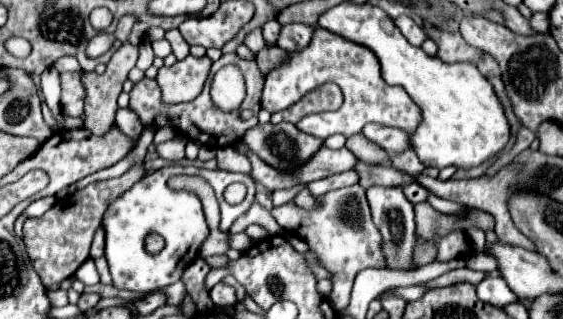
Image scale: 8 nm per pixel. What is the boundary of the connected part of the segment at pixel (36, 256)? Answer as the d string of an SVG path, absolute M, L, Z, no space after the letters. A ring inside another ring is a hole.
M143 163L133 165L121 177L91 183L91 185L75 191L73 195L59 199L45 215L25 221L23 241L27 247L27 255L47 291L59 289L63 279L75 275L75 271L89 258L93 235L103 221L103 213L107 211L107 205L115 197L119 197L127 189L131 189L135 183L139 183L143 179L143 175L145 175Z

